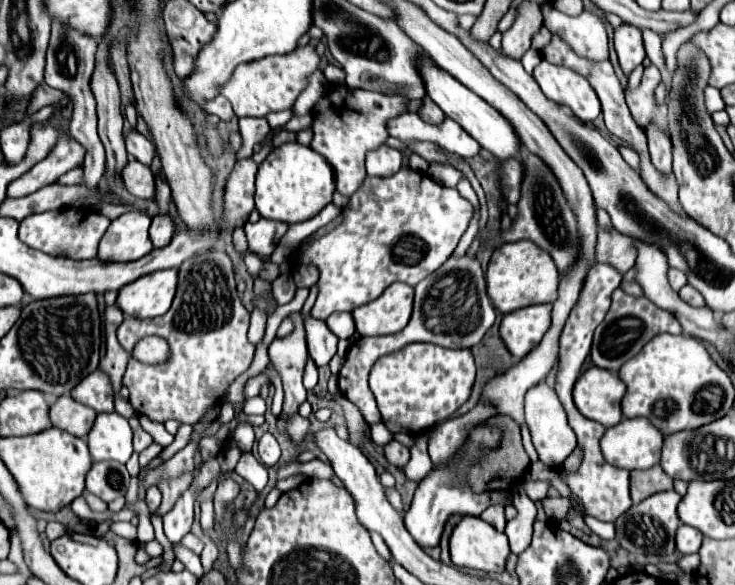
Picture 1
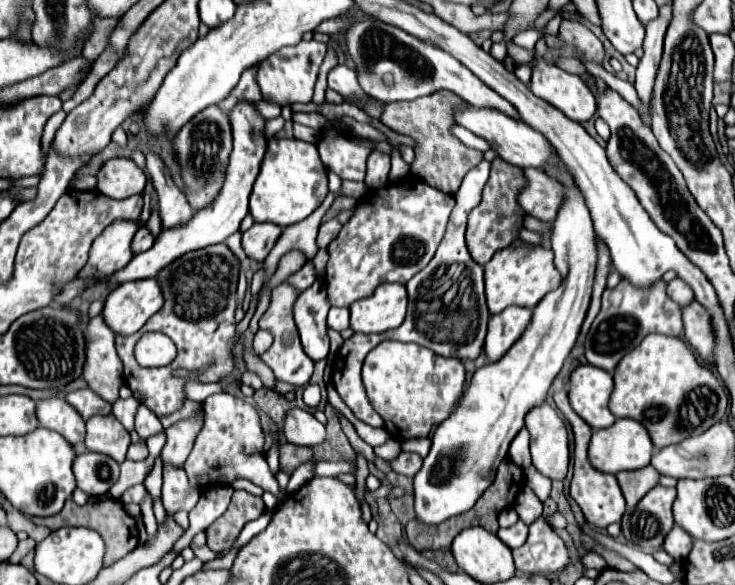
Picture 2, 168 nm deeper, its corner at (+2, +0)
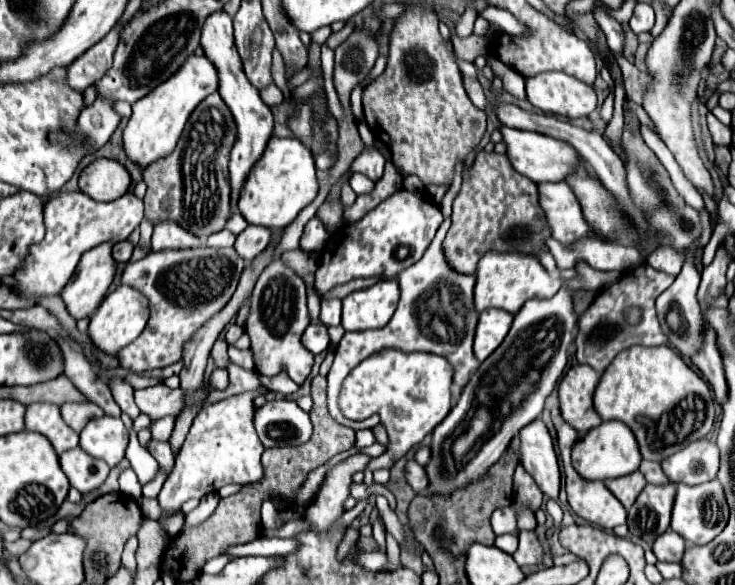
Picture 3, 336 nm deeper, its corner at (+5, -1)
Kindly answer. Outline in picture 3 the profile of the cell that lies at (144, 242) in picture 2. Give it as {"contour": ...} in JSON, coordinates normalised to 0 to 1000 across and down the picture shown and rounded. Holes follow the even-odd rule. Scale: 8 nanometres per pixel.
{"contour":[[[174,410],[158,414],[158,417],[152,421],[152,441],[155,441],[158,448],[174,448],[177,438],[180,438],[180,427],[182,427],[182,421],[180,421]]]}

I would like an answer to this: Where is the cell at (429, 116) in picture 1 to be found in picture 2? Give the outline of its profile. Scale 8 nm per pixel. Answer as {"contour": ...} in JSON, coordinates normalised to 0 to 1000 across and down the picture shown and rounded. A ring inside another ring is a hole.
{"contour":[[[595,156],[589,162],[578,162],[562,173],[537,173],[537,176],[527,176],[521,197],[518,197],[518,210],[527,214],[529,221],[546,227],[546,231],[556,231],[567,241],[565,251],[565,275],[559,279],[559,296],[573,303],[578,313],[589,316],[592,323],[600,323],[611,333],[622,330],[633,296],[638,289],[644,289],[649,279],[654,279],[657,262],[633,251],[624,238],[619,238],[611,221],[619,210],[616,203],[616,186],[627,169],[619,159],[611,156]]]}

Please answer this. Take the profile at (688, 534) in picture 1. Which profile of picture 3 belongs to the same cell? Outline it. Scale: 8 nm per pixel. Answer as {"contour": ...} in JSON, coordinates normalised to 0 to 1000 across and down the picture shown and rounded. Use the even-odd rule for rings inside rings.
{"contour":[[[906,906],[906,913],[898,913],[893,920],[893,937],[887,933],[887,940],[898,961],[925,961],[931,937],[933,937],[931,920],[917,913],[917,906]]]}

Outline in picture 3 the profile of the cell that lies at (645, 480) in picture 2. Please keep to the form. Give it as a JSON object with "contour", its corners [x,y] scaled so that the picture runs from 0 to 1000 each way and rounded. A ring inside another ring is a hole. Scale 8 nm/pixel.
{"contour":[[[860,807],[860,810],[846,814],[846,817],[824,821],[822,831],[846,858],[849,868],[857,868],[863,862],[863,855],[868,851],[868,844],[873,841],[873,834],[879,831],[879,821],[871,807]]]}

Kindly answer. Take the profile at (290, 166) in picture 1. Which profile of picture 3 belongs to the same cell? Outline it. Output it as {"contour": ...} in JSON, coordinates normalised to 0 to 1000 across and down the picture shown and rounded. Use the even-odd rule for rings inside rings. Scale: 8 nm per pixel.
{"contour":[[[370,232],[362,246],[362,256],[356,260],[356,270],[351,270],[327,325],[324,359],[337,383],[381,393],[389,390],[405,369],[405,362],[430,338],[430,332],[430,280],[422,253],[403,236]]]}

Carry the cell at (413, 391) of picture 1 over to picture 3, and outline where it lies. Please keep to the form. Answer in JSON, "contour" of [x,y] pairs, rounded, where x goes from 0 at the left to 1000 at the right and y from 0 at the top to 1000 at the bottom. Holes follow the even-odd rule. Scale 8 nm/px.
{"contour":[[[520,598],[493,622],[487,622],[465,653],[465,674],[460,697],[476,718],[495,718],[514,708],[528,738],[528,769],[501,793],[501,803],[525,800],[547,783],[555,769],[569,762],[580,742],[585,742],[612,704],[612,656],[615,626],[601,609],[582,602],[544,602]]]}

